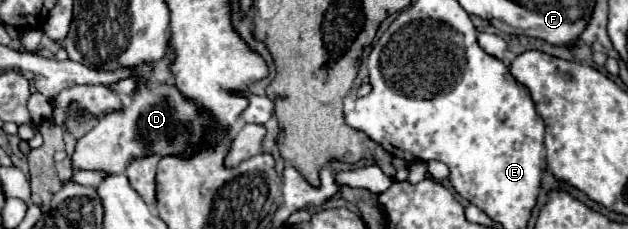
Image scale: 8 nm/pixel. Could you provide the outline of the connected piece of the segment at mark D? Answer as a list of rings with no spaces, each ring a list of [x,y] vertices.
[[[144,80],[120,110],[104,114],[98,124],[78,140],[76,152],[72,154],[72,166],[76,170],[110,170],[120,174],[126,172],[132,160],[148,154],[158,158],[168,154],[188,158],[196,154],[200,146],[216,146],[216,142],[210,140],[212,132],[228,136],[230,128],[214,126],[212,116],[206,110],[200,110],[196,102],[188,102],[174,84],[152,86],[150,80]]]

